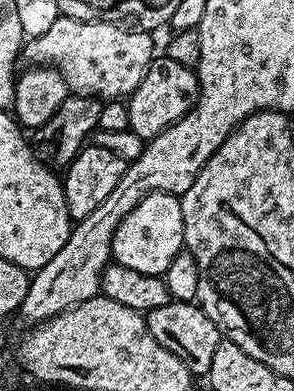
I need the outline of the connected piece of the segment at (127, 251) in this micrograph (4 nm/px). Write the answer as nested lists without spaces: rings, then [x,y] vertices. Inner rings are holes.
[[[156,191],[143,197],[143,201],[139,201],[139,205],[135,205],[127,217],[123,217],[119,229],[115,229],[113,259],[127,265],[127,269],[136,269],[144,275],[164,276],[184,245],[185,226],[180,198]]]

